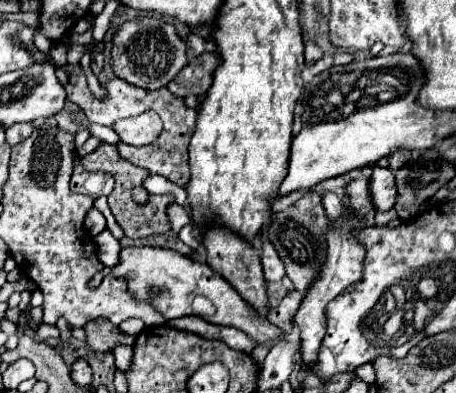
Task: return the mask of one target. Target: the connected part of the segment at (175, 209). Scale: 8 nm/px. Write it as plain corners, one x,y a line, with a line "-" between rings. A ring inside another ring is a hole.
171,204
171,208
169,208
169,220
171,220
171,228
173,228
175,234
179,234
179,230
181,230
185,224
191,222
191,218
189,218
187,212
185,212
185,208
179,206
179,204

